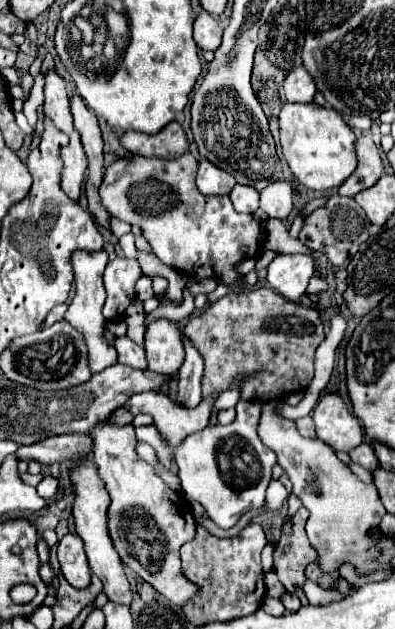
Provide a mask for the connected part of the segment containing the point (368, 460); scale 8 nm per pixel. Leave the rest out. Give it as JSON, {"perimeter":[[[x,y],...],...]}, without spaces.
{"perimeter":[[[361,443],[361,445],[355,447],[349,455],[351,455],[351,461],[353,461],[353,463],[361,465],[363,469],[367,469],[367,471],[371,471],[371,473],[379,467],[375,449],[373,449],[373,445],[369,445],[369,443]]]}

